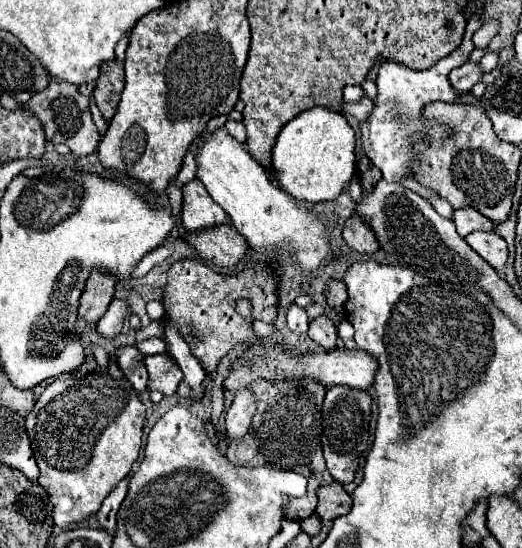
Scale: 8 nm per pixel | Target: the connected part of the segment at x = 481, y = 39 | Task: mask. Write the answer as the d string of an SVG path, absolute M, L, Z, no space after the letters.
M486 21L476 33L474 33L474 37L472 37L472 41L474 41L474 47L478 47L478 49L484 49L486 45L488 45L488 41L498 33L498 21Z

